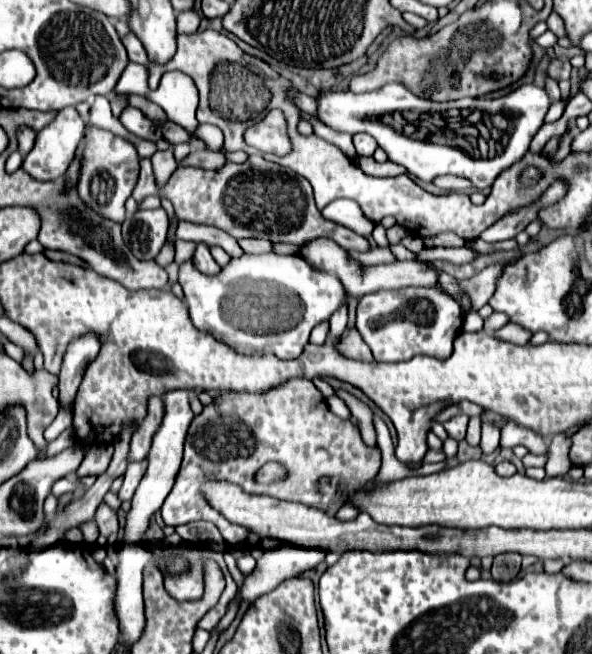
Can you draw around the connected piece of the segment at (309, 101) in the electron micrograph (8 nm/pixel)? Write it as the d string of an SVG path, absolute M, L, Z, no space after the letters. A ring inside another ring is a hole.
M295 92L295 94L293 94L293 102L297 102L297 106L301 106L301 110L303 110L305 114L309 114L309 116L315 118L315 120L319 120L315 98L311 98L311 96L307 96L307 94L301 94L301 92Z

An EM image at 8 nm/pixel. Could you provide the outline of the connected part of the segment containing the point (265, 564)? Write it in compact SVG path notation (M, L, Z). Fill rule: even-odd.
M291 544L263 552L263 556L257 560L255 572L245 576L245 584L239 594L243 600L253 602L257 596L271 592L283 580L315 568L325 556L327 554L321 554L321 550L301 550Z

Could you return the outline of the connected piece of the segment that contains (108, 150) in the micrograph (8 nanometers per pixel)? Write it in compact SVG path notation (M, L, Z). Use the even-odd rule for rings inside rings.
M89 126L81 150L81 166L79 166L79 182L77 182L77 190L81 198L89 202L89 208L97 210L97 214L105 214L105 218L123 222L125 202L137 184L137 176L139 176L139 156L135 146L129 140L115 136L109 130Z

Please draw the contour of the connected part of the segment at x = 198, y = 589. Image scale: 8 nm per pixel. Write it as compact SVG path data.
M199 560L191 564L191 572L175 576L175 578L165 572L161 562L157 566L165 574L165 588L169 590L169 594L173 598L177 598L177 600L199 600L199 598L203 598L205 576L203 576L203 566L199 564Z

